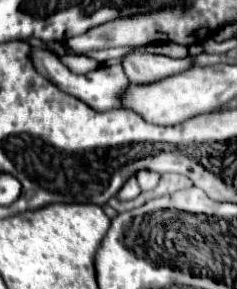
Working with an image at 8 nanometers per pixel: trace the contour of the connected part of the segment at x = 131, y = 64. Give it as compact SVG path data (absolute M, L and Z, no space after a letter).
M130 54L122 62L128 80L136 86L154 84L158 80L176 76L186 68L192 68L192 58L170 58L162 54Z

